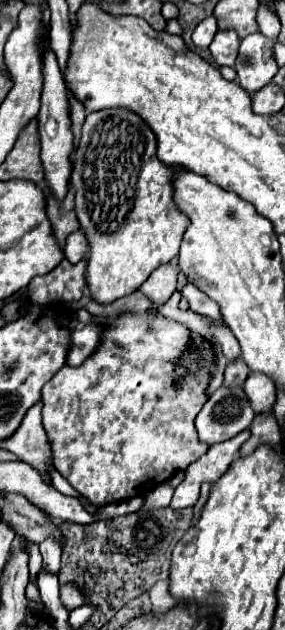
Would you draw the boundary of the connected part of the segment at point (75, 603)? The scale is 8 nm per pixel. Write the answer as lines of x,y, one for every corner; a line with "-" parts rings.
66,582
64,586
60,586
60,602
64,604
66,610
80,608
84,606
84,590
80,590
76,582

